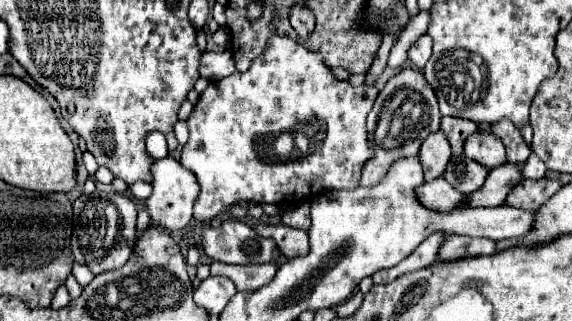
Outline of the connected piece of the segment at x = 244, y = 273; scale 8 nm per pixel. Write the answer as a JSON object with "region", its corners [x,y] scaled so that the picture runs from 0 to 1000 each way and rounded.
{"region":[[[479,810],[462,816],[462,822],[430,822],[430,829],[371,816],[367,841],[371,841],[371,860],[402,866],[416,903],[451,903],[483,860],[486,822]]]}

